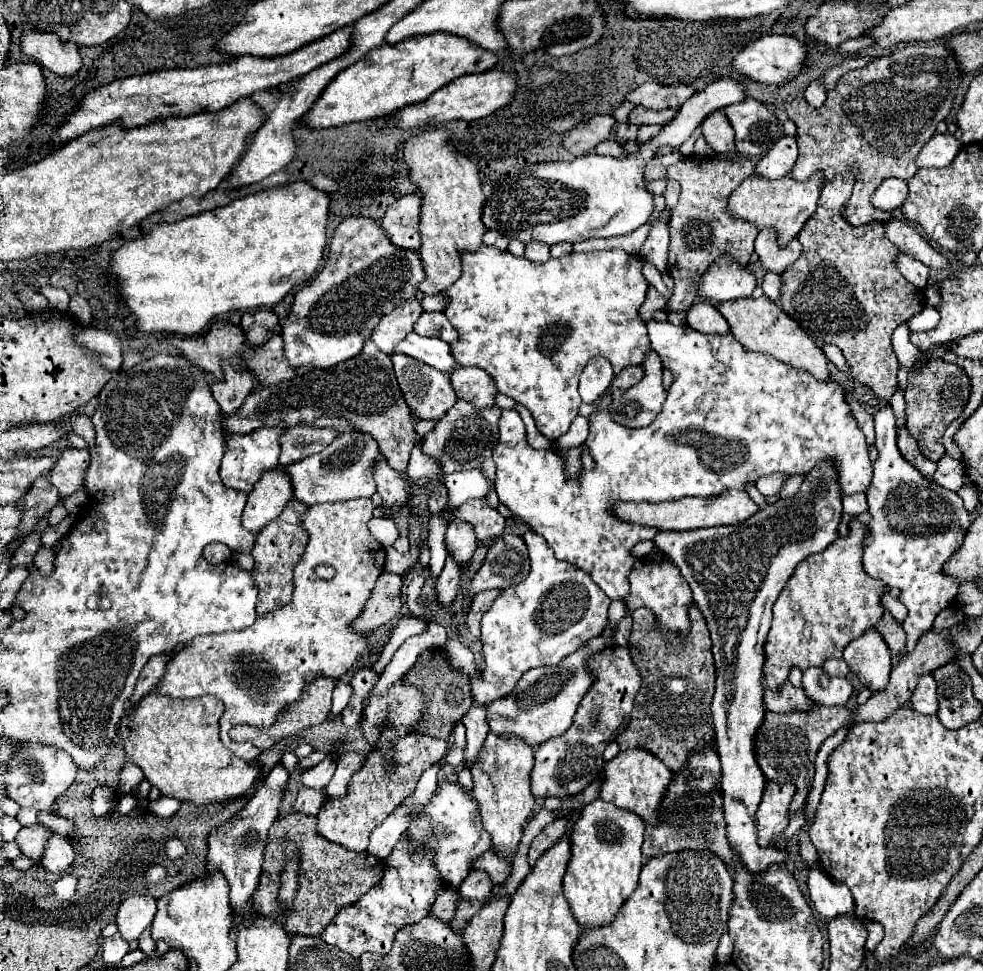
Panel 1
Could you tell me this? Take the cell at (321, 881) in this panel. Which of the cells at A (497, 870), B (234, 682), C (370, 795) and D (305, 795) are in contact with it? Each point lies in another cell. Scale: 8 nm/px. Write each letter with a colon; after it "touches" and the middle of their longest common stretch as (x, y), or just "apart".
A: apart
B: apart
C: touches (334, 841)
D: touches (305, 813)

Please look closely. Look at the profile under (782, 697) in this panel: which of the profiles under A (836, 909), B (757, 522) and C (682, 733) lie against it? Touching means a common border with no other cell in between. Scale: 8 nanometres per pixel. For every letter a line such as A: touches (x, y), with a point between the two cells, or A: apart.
A: apart
B: touches (763, 697)
C: apart

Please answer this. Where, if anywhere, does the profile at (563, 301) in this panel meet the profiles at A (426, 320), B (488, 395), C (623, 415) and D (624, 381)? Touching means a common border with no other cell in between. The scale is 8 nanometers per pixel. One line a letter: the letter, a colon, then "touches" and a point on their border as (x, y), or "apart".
A: touches (453, 328)
B: touches (485, 372)
C: touches (644, 356)
D: touches (626, 367)

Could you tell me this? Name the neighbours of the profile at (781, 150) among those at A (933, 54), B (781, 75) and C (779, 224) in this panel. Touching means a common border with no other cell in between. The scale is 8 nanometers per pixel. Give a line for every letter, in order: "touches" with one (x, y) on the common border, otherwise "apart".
A: touches (797, 155)
B: apart
C: touches (771, 179)

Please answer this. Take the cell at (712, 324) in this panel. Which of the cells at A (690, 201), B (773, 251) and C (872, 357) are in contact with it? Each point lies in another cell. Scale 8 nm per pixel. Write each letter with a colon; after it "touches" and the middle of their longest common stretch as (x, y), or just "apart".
A: touches (692, 304)
B: apart
C: apart

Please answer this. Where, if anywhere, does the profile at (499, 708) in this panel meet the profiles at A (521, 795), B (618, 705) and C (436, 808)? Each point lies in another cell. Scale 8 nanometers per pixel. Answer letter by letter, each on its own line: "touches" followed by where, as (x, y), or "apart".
A: touches (511, 737)
B: touches (580, 700)
C: apart

